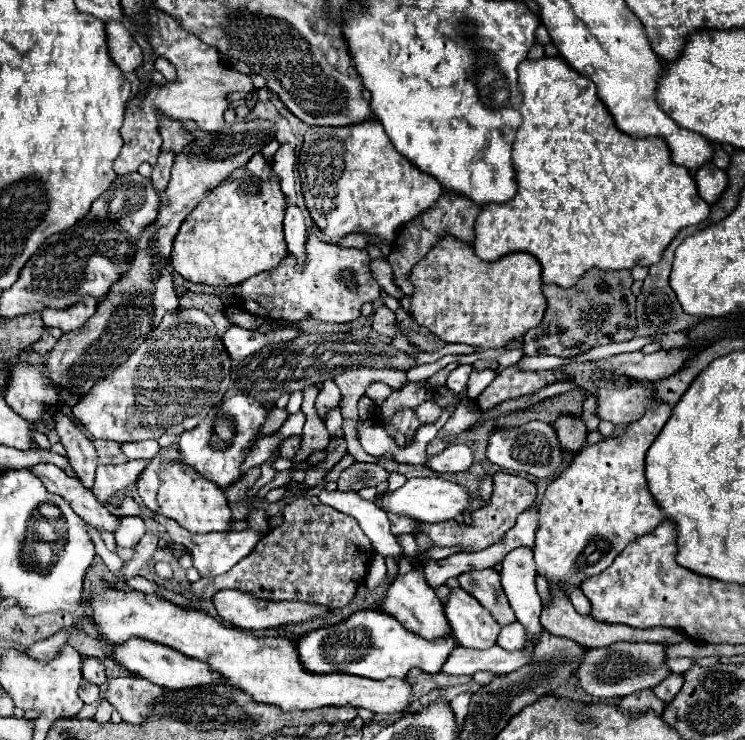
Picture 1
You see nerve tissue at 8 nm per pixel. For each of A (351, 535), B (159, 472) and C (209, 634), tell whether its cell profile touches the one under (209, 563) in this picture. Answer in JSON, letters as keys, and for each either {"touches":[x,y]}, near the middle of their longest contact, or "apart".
{"A":{"touches":[241,558]},"B":{"touches":[191,531]},"C":"apart"}

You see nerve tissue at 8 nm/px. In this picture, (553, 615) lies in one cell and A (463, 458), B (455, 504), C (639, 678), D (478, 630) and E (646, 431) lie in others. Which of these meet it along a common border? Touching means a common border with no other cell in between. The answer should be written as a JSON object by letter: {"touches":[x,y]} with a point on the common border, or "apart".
{"A":"apart","B":"apart","C":{"touches":[628,641]},"D":"apart","E":{"touches":[558,588]}}

